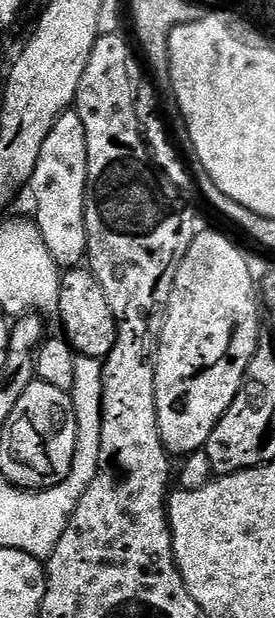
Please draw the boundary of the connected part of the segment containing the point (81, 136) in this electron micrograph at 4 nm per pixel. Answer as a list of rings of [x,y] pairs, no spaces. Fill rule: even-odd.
[[[76,110],[61,115],[51,126],[39,162],[30,178],[28,191],[33,191],[33,204],[37,207],[35,219],[43,234],[51,258],[63,269],[76,269],[86,263],[87,226],[85,225],[85,191],[87,190],[87,134]]]

